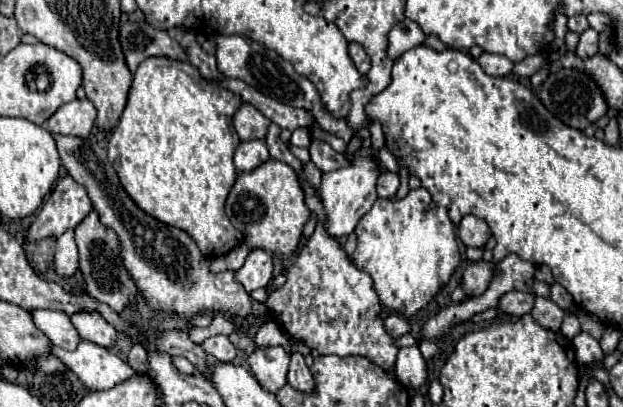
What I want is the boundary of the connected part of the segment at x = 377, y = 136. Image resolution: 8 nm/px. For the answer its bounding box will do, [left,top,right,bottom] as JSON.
[370,122,386,150]

